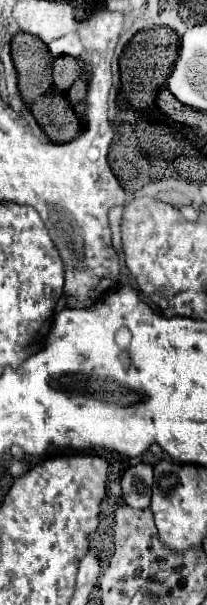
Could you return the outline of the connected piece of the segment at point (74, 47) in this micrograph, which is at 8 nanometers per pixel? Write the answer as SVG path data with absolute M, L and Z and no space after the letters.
M71 32L65 38L59 38L59 40L51 42L49 50L51 50L53 56L65 56L65 54L69 54L69 56L81 56L83 44L79 40L79 34Z

